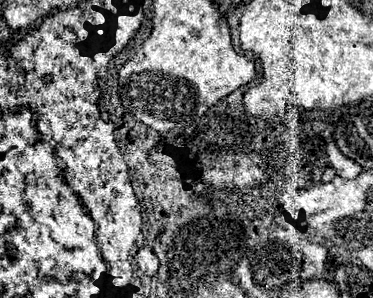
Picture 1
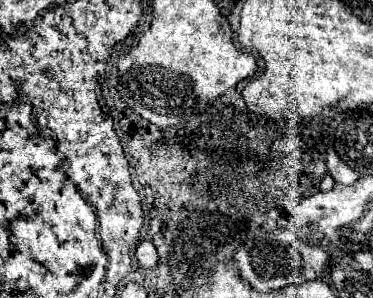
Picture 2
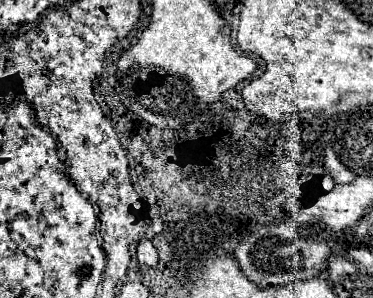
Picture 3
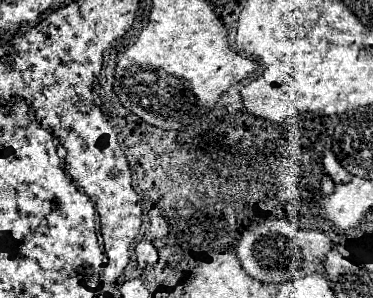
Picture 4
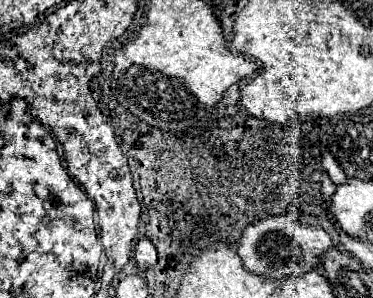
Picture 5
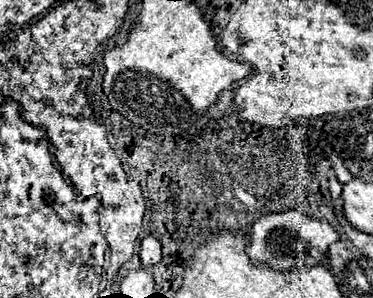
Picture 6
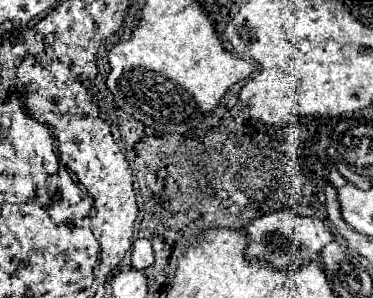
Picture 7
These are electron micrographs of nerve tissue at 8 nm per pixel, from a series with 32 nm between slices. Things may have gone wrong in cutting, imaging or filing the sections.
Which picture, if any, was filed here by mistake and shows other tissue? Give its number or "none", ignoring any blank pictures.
none

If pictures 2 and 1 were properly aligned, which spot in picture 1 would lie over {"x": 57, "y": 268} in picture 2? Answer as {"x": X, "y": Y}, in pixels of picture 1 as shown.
{"x": 57, "y": 274}

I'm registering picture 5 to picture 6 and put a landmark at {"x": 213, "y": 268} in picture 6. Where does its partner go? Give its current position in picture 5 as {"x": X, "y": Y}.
{"x": 207, "y": 271}

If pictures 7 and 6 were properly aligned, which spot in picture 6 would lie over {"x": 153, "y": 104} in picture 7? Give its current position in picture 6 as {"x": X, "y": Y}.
{"x": 147, "y": 107}

